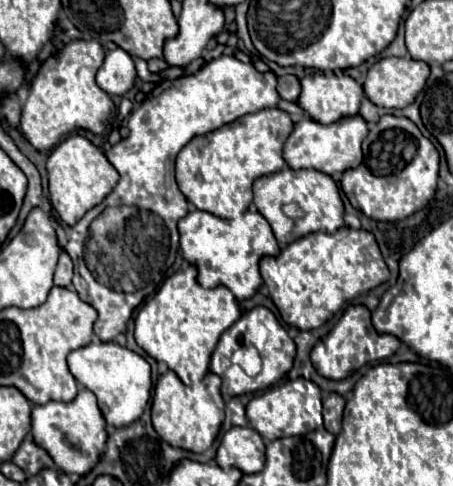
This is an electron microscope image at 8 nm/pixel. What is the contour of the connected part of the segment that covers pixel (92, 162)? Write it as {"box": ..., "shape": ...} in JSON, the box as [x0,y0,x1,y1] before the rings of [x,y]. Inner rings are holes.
{"box":[48,135,118,227],"shape":[[[70,135],[48,157],[48,195],[60,221],[68,227],[76,225],[86,211],[96,207],[118,183],[116,169],[104,153],[82,135]]]}

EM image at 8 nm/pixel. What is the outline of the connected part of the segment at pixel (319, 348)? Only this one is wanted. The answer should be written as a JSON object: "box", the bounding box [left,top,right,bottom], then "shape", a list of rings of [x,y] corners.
{"box":[310,305,400,381],"shape":[[[350,305],[344,311],[344,315],[340,317],[340,321],[336,323],[336,327],[314,345],[314,349],[310,351],[310,361],[322,377],[340,381],[340,379],[346,379],[352,371],[360,369],[366,363],[380,361],[380,359],[394,355],[398,351],[398,347],[400,347],[400,341],[394,335],[376,333],[376,329],[372,327],[372,321],[370,321],[370,311],[364,305]]]}

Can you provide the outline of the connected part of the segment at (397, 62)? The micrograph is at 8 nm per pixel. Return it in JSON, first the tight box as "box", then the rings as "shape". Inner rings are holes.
{"box":[364,57,430,109],"shape":[[[386,57],[370,67],[364,81],[364,93],[378,107],[402,109],[410,105],[416,99],[416,95],[424,89],[428,75],[430,75],[430,67],[426,63],[416,63],[414,59],[406,59],[406,57]]]}

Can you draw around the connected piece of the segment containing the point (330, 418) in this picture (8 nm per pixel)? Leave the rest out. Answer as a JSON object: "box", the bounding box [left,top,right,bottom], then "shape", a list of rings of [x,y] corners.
{"box":[324,393,344,435],"shape":[[[328,393],[324,397],[324,427],[338,435],[342,429],[342,411],[344,411],[344,399],[336,393]]]}

